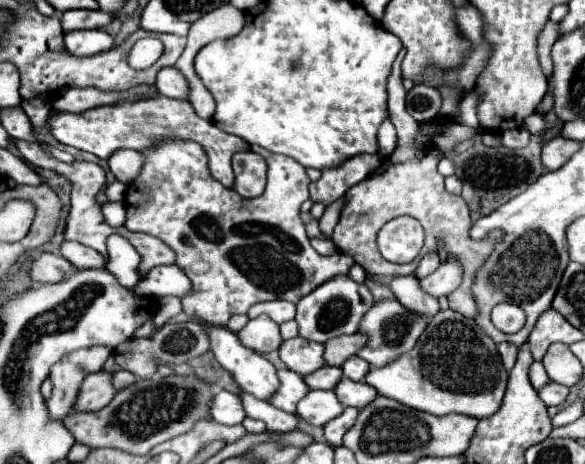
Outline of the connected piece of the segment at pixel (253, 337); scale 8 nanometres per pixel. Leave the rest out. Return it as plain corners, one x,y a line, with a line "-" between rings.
261,314
261,316
249,320
245,324
245,328
241,328
237,332
237,336
243,342
243,346
257,350
257,352
277,350
279,344
283,342
283,338
279,334
279,324
275,324
267,314

